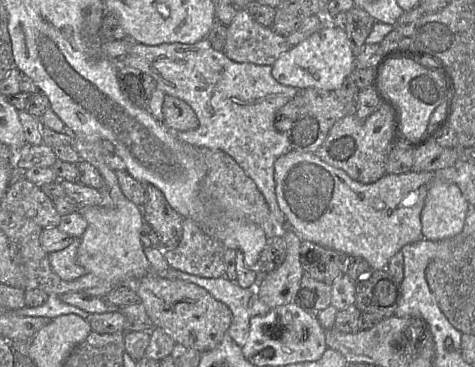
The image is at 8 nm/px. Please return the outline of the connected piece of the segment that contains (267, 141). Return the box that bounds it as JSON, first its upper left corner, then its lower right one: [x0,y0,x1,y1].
[126,39,298,228]

